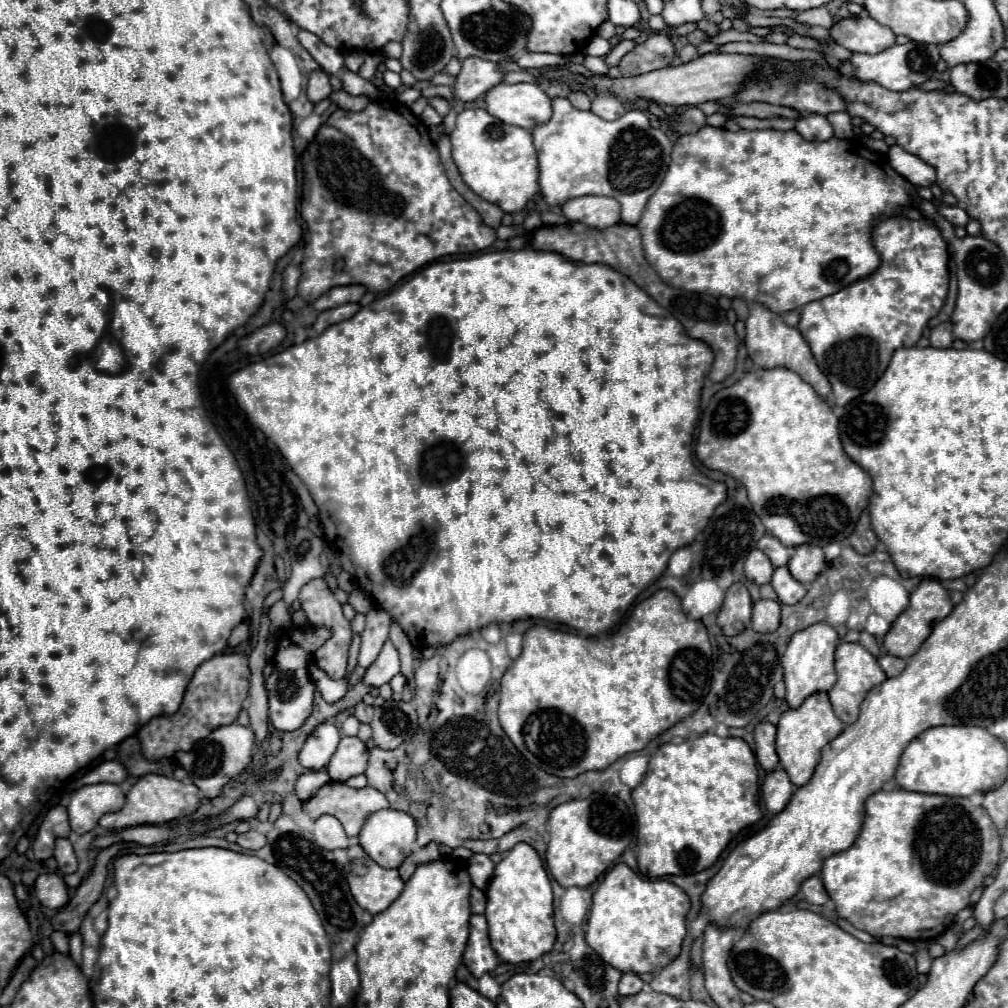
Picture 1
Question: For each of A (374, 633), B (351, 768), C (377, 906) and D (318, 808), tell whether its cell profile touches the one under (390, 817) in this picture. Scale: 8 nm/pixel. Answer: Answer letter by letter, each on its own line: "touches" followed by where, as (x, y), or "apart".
A: apart
B: apart
C: touches (372, 858)
D: touches (367, 816)

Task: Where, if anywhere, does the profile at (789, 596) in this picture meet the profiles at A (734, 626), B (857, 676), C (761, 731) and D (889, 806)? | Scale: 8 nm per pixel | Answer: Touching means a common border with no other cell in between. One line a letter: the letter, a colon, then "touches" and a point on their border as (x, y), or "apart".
A: apart
B: apart
C: apart
D: apart

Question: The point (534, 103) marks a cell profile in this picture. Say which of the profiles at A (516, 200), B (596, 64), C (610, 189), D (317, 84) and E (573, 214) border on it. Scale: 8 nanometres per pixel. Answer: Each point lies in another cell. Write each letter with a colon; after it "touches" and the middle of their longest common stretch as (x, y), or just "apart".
A: touches (505, 122)
B: apart
C: touches (547, 118)
D: apart
E: apart

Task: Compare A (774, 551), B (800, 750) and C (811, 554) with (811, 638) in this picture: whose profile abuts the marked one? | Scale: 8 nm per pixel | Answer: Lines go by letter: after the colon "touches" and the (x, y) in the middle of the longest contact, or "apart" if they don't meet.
A: apart
B: touches (806, 698)
C: apart

